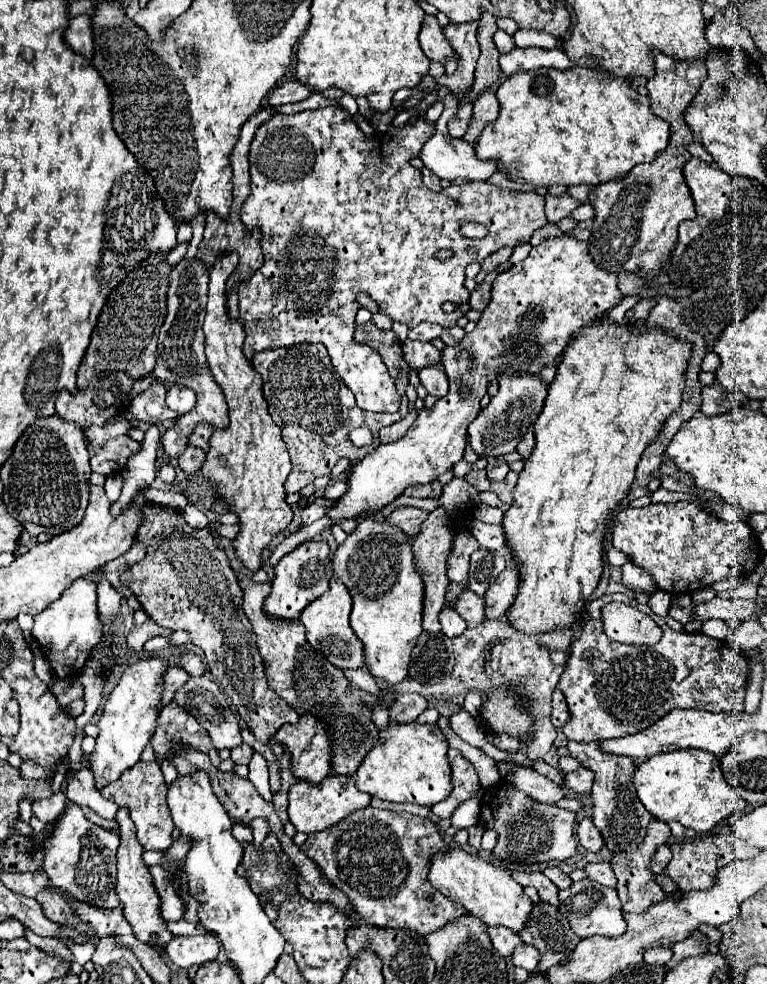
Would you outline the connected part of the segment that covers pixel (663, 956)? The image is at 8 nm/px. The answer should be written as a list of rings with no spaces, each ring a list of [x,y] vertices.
[[[651,948],[645,952],[645,962],[647,964],[667,964],[667,960],[671,958],[671,950],[669,948]]]

